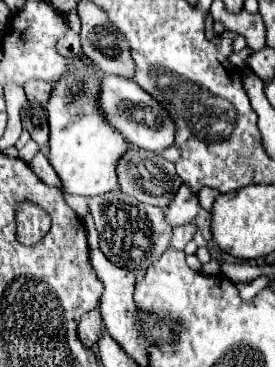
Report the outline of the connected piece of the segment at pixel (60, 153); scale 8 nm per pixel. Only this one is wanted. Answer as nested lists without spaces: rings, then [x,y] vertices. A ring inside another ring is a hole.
[[[74,57],[72,73],[62,77],[52,89],[48,109],[50,121],[50,151],[48,159],[58,171],[64,189],[74,195],[102,195],[118,187],[116,183],[116,161],[124,157],[130,143],[114,129],[98,105],[100,95],[100,71],[92,61]],[[86,63],[86,65],[84,65]]]

